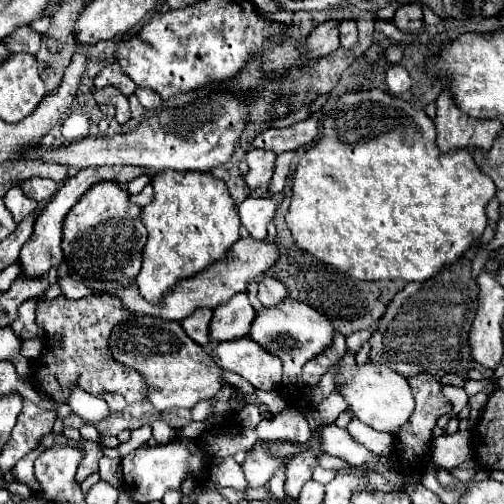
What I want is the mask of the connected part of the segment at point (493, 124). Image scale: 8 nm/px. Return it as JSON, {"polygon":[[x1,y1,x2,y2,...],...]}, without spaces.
{"polygon":[[449,91,437,97,437,147,441,153,451,153,457,149,491,149,493,139,503,129,499,121,471,121,471,117,459,113]]}

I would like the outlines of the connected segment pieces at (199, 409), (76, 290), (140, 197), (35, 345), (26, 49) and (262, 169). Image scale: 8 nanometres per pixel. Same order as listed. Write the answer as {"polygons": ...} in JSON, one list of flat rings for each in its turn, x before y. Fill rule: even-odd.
{"polygons":[[[201,401,192,408,192,421,204,421,206,417,210,413,210,402,209,401]],[[71,275,59,277,59,287,61,287,61,293,67,295,69,299,79,299,79,297,85,297,85,295,93,295,95,293,93,289,87,289,83,283,71,279]],[[145,185,145,189,143,189,141,193,131,195,131,199,129,199,129,201,131,201,131,203,135,203,135,205,139,205,139,207,149,205,149,203,153,201,153,191,151,191,151,185]],[[35,337,23,341,20,353,28,360,35,360,39,357,41,351,45,347,45,340,43,337]],[[19,27,13,33,3,39,7,43,9,53,31,53,35,55,39,51,39,33,33,31,31,27]],[[251,149,247,153,249,173,245,175,245,181,247,181,249,189,269,185,271,175,275,171,275,159,277,159,277,155,273,151,267,151,267,149]]]}

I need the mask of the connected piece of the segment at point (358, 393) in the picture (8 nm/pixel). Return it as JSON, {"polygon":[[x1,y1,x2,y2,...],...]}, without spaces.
{"polygon":[[347,349,347,353,337,361,337,375,335,375,335,387,347,401,349,409,353,415,363,421,365,425,377,429,377,431,387,431,395,433,401,425,405,425,415,409,413,393,409,389,409,383,405,377,399,373,391,371,385,365,379,365,375,361,365,361,363,365,357,365,355,353]]}

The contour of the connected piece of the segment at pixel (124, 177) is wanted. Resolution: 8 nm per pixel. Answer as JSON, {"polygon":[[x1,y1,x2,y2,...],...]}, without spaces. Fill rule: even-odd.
{"polygon":[[127,167,127,169,81,169,73,177,67,177,67,181,55,193,55,197,51,197,51,201,45,203,45,207,43,207,43,211,41,211,37,223,35,223,35,231,33,231,31,239,21,249,21,255,19,255,21,277,45,277,51,267,59,267,59,263,63,263,61,223,63,223,65,215,69,213,69,209,79,201,79,197,89,187,93,187,99,181,121,181,121,183,127,183,127,181,139,177,139,175,149,175,149,173,151,173,149,169,135,169,135,167]]}

